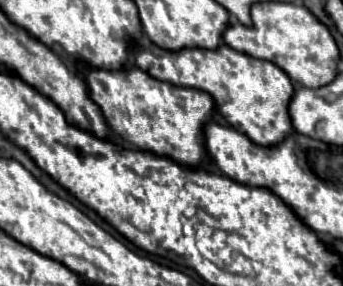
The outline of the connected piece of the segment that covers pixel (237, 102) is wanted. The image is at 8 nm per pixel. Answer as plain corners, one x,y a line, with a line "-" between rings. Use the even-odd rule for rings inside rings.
148,43
148,49
138,47
134,59
142,71
150,73
158,81
210,93
216,101
220,121
238,129
240,133
246,133
256,145
274,145
274,141
282,141
282,137
292,131
286,105
290,103
294,85
290,77
270,61
238,53
228,45
220,45
216,51
190,49
174,53
162,51
154,43

